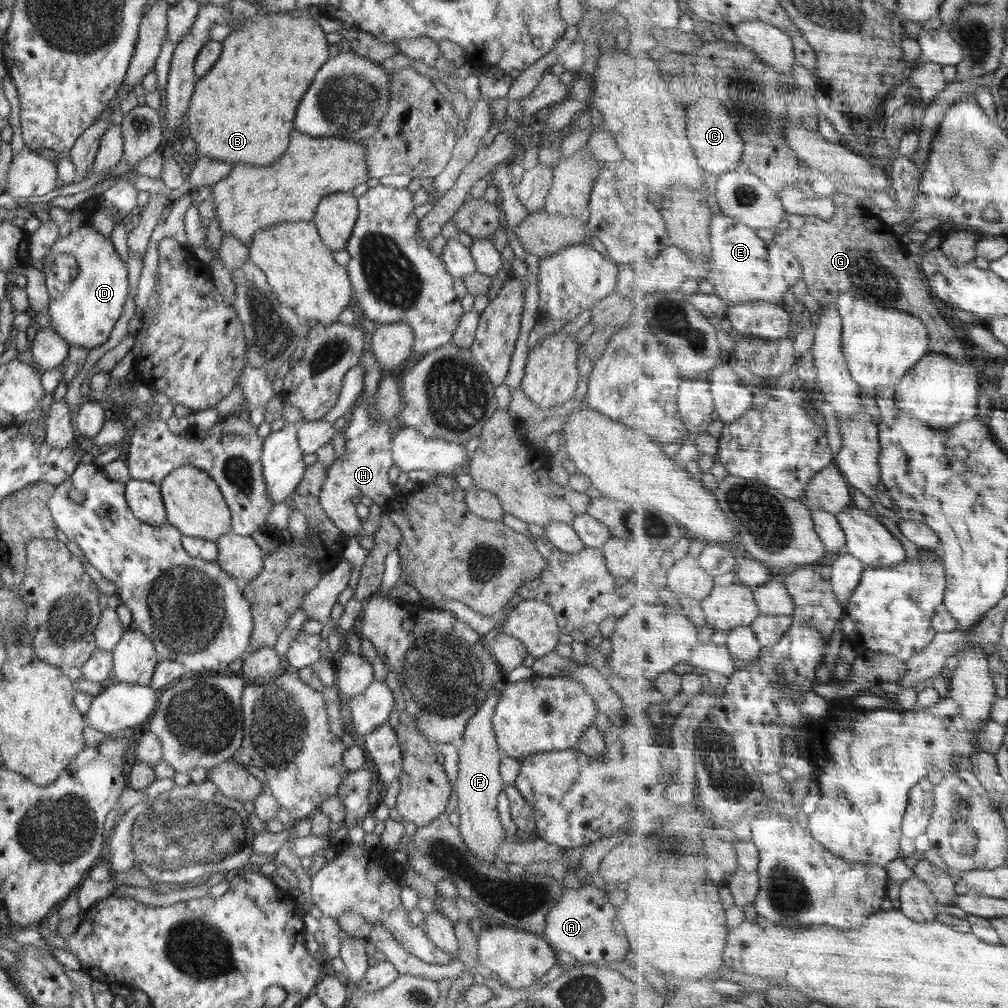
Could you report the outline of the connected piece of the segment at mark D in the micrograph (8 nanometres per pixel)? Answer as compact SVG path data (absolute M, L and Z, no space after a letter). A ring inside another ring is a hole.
M87 220L58 240L43 258L43 275L49 296L47 313L51 316L52 327L68 344L91 350L102 346L110 336L114 324L124 310L128 296L128 269L126 263L114 250L112 241L107 239Z

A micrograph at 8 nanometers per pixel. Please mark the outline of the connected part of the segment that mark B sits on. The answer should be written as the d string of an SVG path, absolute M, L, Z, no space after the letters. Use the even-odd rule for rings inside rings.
M293 13L264 14L254 24L230 33L221 42L223 47L214 68L197 80L184 116L183 135L194 138L194 142L198 144L197 154L228 163L248 162L261 167L276 162L290 142L296 106L314 80L318 68L329 59L329 43L325 36L317 19L310 18L307 14Z

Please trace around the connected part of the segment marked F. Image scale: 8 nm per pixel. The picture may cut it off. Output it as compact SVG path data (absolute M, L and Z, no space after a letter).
M494 686L488 691L484 704L480 710L468 719L462 735L463 744L457 751L459 756L458 777L453 789L458 796L459 833L466 843L466 852L472 851L485 863L492 865L497 857L497 850L502 839L505 839L505 830L502 826L498 804L499 794L504 784L500 776L499 761L503 756L496 742L492 726L492 717L499 700L500 686Z

